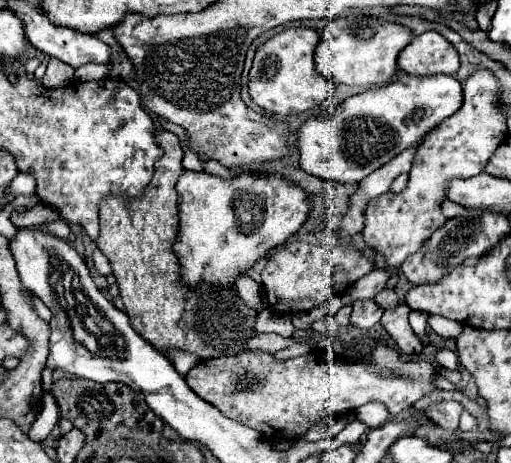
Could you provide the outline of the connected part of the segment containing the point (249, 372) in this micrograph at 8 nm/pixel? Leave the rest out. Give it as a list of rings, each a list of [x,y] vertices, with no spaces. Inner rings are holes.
[[[377,338],[363,362],[349,366],[341,366],[341,360],[335,362],[333,352],[325,350],[315,350],[293,360],[277,360],[273,352],[253,350],[239,356],[203,360],[189,370],[185,380],[197,396],[217,406],[223,416],[259,430],[267,440],[271,440],[271,434],[295,440],[315,422],[339,412],[357,410],[369,402],[381,402],[391,414],[401,414],[437,388],[435,378],[441,378],[439,368],[425,360],[403,360],[387,341]],[[367,364],[387,368],[393,376],[377,376]]]

